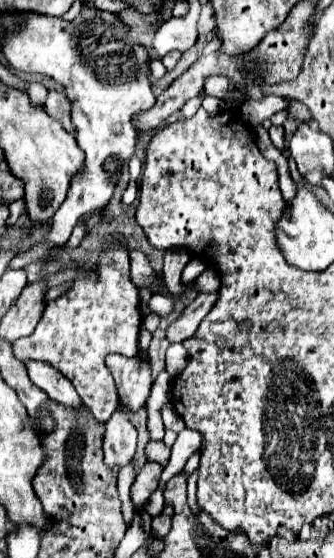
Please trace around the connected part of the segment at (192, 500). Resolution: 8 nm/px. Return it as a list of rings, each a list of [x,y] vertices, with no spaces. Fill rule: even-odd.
[[[196,469],[187,480],[187,502],[189,509],[197,515],[199,513],[199,507],[196,499],[196,487],[198,479],[198,469]]]

